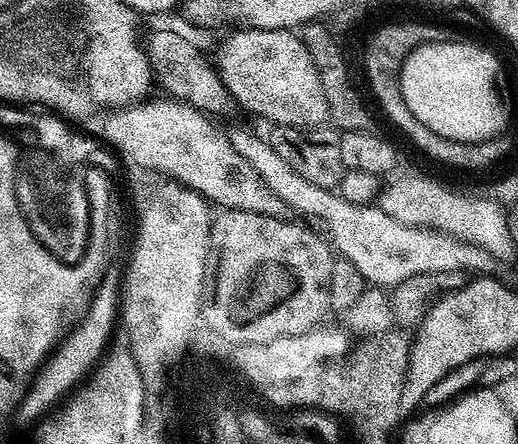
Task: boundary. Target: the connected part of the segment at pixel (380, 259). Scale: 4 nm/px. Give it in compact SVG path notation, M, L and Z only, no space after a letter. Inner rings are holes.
M243 126L228 127L226 134L235 152L259 172L267 186L284 200L286 207L293 209L294 206L301 213L323 218L332 226L331 242L336 253L355 264L366 283L374 287L392 288L407 276L423 272L489 272L495 266L495 260L486 250L447 234L438 234L436 230L422 230L420 226L399 224L399 220L391 220L391 216L387 216L380 205L349 202L340 193L319 188L311 184L311 180L303 180L303 176L299 176L295 168L291 168L291 164L287 164L287 160L283 160L275 148L271 148L268 137L261 135L260 138L255 131Z

